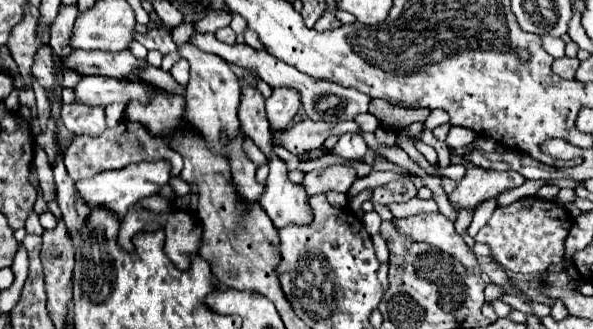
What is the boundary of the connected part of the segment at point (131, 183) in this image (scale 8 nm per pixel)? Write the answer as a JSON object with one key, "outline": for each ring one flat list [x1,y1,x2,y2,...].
{"outline":[[157,160,157,162,137,162,129,164,127,168,101,172,89,180,79,180,75,188,89,206,105,206,117,212,119,216,125,216,129,208,133,208,139,200,157,194,165,184,169,184,169,180,171,180,171,164,167,164,167,160]]}

